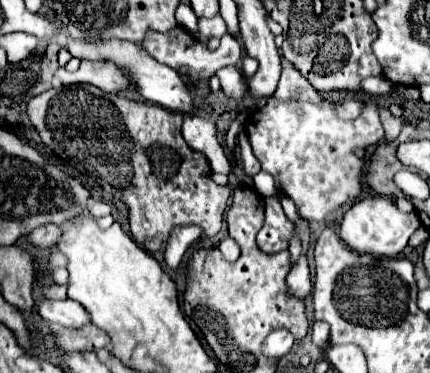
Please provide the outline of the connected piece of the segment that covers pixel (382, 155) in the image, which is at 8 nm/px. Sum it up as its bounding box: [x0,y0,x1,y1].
[367,137,401,195]

